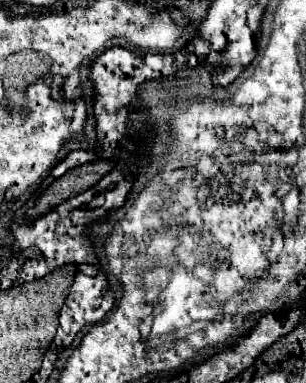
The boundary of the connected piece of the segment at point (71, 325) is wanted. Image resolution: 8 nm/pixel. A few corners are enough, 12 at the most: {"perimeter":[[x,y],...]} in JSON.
{"perimeter":[[75,276],[59,316],[71,340],[113,306],[105,276]]}

